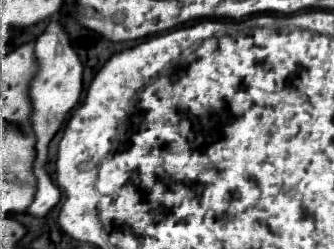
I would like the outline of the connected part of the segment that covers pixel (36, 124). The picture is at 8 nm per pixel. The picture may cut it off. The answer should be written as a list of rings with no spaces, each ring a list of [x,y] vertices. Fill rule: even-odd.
[[[53,20],[45,34],[39,36],[39,40],[35,42],[35,62],[37,62],[37,72],[29,84],[29,98],[31,98],[31,128],[35,134],[35,162],[33,162],[33,176],[37,178],[37,194],[33,198],[33,202],[29,204],[27,212],[31,216],[45,216],[57,202],[61,196],[61,190],[57,184],[53,184],[53,180],[47,176],[45,172],[45,160],[47,160],[47,146],[51,142],[51,138],[57,134],[57,130],[61,128],[61,124],[65,122],[67,114],[79,104],[81,100],[81,92],[83,92],[83,64],[79,60],[79,56],[75,54],[75,50],[69,44],[69,36],[63,30],[63,26],[59,24],[59,20]]]

